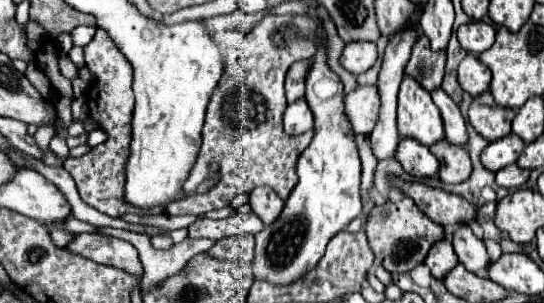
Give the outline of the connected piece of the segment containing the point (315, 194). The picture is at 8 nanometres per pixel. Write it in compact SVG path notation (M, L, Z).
M318 30L320 44L316 56L312 58L312 70L306 80L306 100L314 112L314 140L312 144L300 154L296 172L298 172L298 184L290 198L286 200L286 206L278 220L270 226L266 226L266 248L256 248L254 250L254 260L252 260L252 274L256 280L266 280L274 286L286 286L296 280L300 280L304 274L308 274L322 258L326 244L330 238L334 238L338 232L342 232L356 216L362 212L360 204L360 156L356 148L356 140L352 138L350 122L346 122L344 114L344 86L340 78L328 68L326 64L326 48L324 48L324 38L322 32Z

